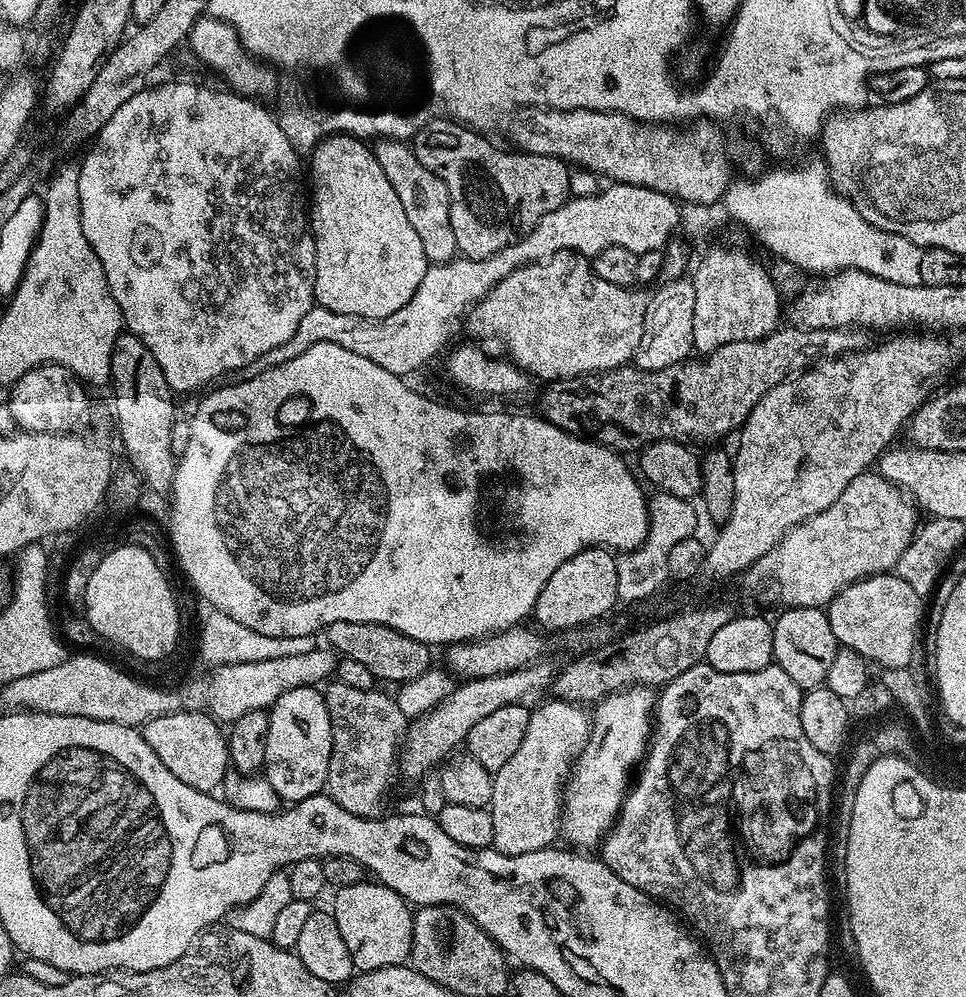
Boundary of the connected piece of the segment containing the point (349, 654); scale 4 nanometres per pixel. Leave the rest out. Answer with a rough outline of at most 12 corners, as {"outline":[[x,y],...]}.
{"outline":[[334,622],[327,647],[377,678],[416,676],[429,645],[370,622]]}

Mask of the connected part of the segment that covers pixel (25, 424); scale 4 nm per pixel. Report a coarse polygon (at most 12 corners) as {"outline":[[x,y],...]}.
{"outline":[[39,364],[11,385],[17,429],[76,434],[92,412],[80,377]]}

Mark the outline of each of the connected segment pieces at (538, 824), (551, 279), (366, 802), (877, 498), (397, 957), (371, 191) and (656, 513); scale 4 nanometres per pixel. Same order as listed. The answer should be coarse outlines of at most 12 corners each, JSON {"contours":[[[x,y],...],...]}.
{"contours":[[[579,703],[528,714],[492,777],[492,847],[530,854],[562,832],[564,785],[590,744]],[[589,257],[523,264],[466,325],[543,382],[623,368]],[[323,689],[327,795],[373,818],[397,779],[395,695]],[[858,474],[747,569],[758,599],[824,608],[895,569],[918,527]],[[365,878],[330,911],[356,972],[411,957],[414,912]],[[363,139],[310,153],[315,303],[386,318],[429,262]],[[655,493],[648,536],[621,553],[619,601],[669,583],[671,548],[695,535],[695,503]]]}

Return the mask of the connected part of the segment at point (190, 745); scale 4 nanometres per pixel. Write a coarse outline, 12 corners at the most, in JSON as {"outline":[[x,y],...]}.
{"outline":[[207,712],[143,725],[174,778],[212,794],[230,771],[226,732]]}

